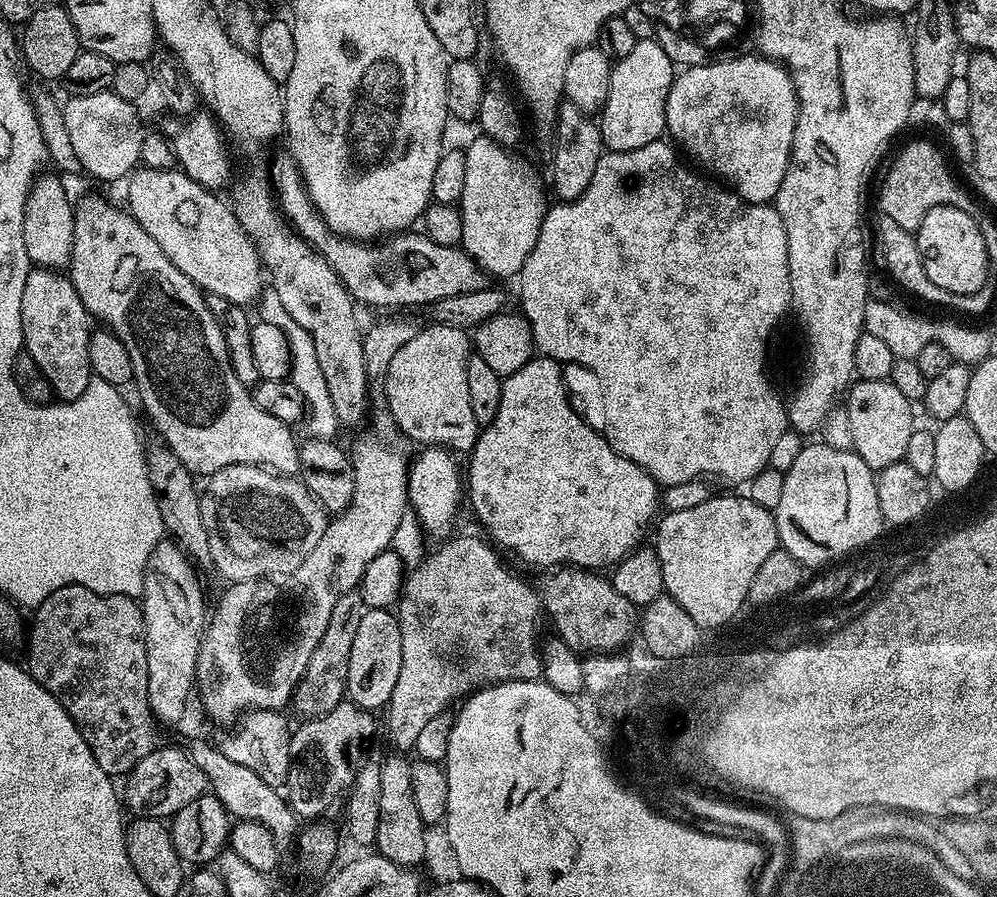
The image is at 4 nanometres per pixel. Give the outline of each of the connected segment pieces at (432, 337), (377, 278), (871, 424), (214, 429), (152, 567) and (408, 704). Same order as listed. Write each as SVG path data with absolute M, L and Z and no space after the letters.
M429 323L429 328L421 327L394 354L388 372L384 376L384 402L394 418L396 427L408 437L409 441L420 443L420 446L439 446L453 453L471 453L476 445L478 425L474 418L474 410L470 407L470 389L466 383L466 366L470 355L470 336L465 329Z
M285 162L280 168L280 177L275 177L275 187L278 189L278 204L285 217L293 228L316 249L320 255L326 258L329 267L333 268L342 283L348 287L353 301L361 305L369 304L372 308L404 308L407 304L425 304L431 306L437 304L442 298L454 298L463 292L477 292L485 287L486 273L484 269L476 265L476 261L464 251L463 247L438 246L438 242L428 239L423 234L396 234L383 242L376 242L369 246L364 242L357 242L351 238L336 235L323 220L320 213L312 206L312 200L304 191L304 185L300 173L291 163Z
M857 379L847 389L848 405L846 411L850 418L850 437L853 439L852 449L873 470L879 470L899 464L906 454L906 442L910 442L910 434L914 427L912 421L913 401L898 390L898 386L887 380Z
M88 196L81 204L75 205L72 259L68 261L66 272L74 290L78 290L78 298L82 298L82 306L86 306L89 317L95 318L97 321L100 319L104 323L101 325L120 340L121 346L129 355L130 362L133 363L134 388L140 391L140 400L144 403L144 408L148 411L153 426L160 431L159 439L176 455L178 462L182 462L182 466L186 466L186 470L196 478L210 477L218 470L235 464L270 466L271 471L279 475L296 476L301 471L302 465L300 463L300 444L292 437L293 429L287 424L278 422L278 418L274 418L271 414L266 414L266 410L258 410L255 395L242 382L238 382L238 374L234 374L234 366L228 353L224 331L220 329L220 321L216 313L212 311L205 293L186 274L178 270L177 266L174 266L170 258L162 252L158 242L154 242L135 218L129 215L123 207L121 208L115 208L114 205L107 204L106 201L99 200L96 196Z
M160 542L150 554L144 571L146 694L152 715L161 725L176 724L183 718L188 695L193 695L196 683L196 663L206 627L206 608L204 612L204 592L195 570L193 561L178 543Z
M456 536L437 552L429 551L424 560L407 573L398 601L402 670L398 670L398 683L386 706L388 740L397 753L411 753L418 734L422 734L422 726L426 726L430 718L441 715L459 692L471 693L475 684L491 686L505 684L507 680L535 680L541 675L538 640L536 644L536 619L542 616L540 593L514 573L507 572L492 553L493 545L488 544L476 536Z

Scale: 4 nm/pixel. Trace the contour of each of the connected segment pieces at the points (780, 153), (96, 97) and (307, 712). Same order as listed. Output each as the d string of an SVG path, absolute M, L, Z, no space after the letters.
M738 54L729 60L716 58L707 64L684 68L673 80L666 98L666 132L705 168L705 173L713 172L708 174L727 185L741 200L751 204L772 204L782 186L782 178L786 178L792 157L796 91L783 64L769 60L763 54L755 55Z
M114 91L67 97L63 121L81 169L92 177L110 182L125 179L140 161L143 139L148 131L133 101L120 98Z
M359 589L337 595L334 608L330 612L329 625L326 626L317 649L311 654L310 664L299 686L293 692L292 706L295 706L303 717L321 716L343 703L347 693L350 651L354 644L355 632L366 611L365 600Z

